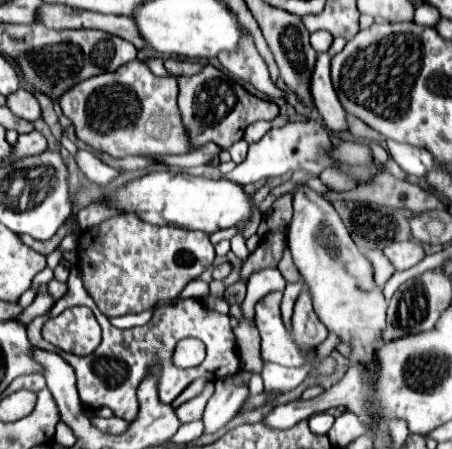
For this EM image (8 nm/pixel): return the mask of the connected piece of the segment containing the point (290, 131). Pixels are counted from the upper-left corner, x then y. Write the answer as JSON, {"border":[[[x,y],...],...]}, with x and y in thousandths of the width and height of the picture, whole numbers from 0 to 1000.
{"border":[[[677,265],[677,269],[642,269],[628,283],[602,283],[575,314],[558,318],[549,332],[544,354],[500,394],[518,408],[544,412],[544,408],[566,408],[571,399],[593,399],[606,390],[628,390],[628,385],[646,385],[655,376],[673,376],[681,385],[708,390],[717,376],[726,372],[743,372],[748,381],[765,385],[770,394],[788,399],[792,408],[819,408],[845,376],[836,363],[819,363],[819,367],[765,367],[752,363],[743,354],[730,350],[735,341],[735,318],[726,310],[726,296],[717,287],[717,278],[708,278],[704,269]]]}

